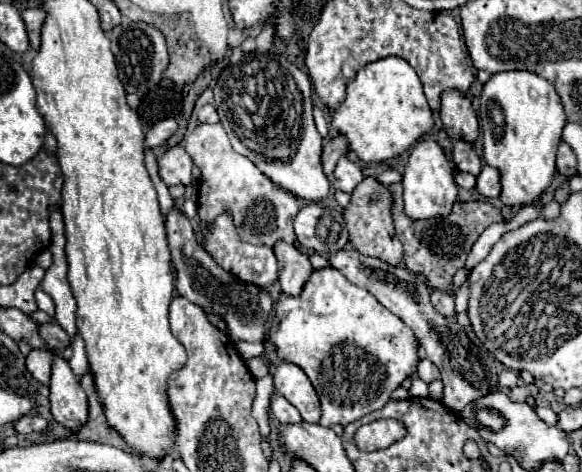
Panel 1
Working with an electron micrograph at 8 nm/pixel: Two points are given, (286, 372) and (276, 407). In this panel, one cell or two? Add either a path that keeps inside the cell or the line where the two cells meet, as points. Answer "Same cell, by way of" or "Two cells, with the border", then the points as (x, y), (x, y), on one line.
Two cells, with the border (277, 394), (283, 395), (291, 405), (295, 406), (295, 409), (299, 410), (302, 420)

